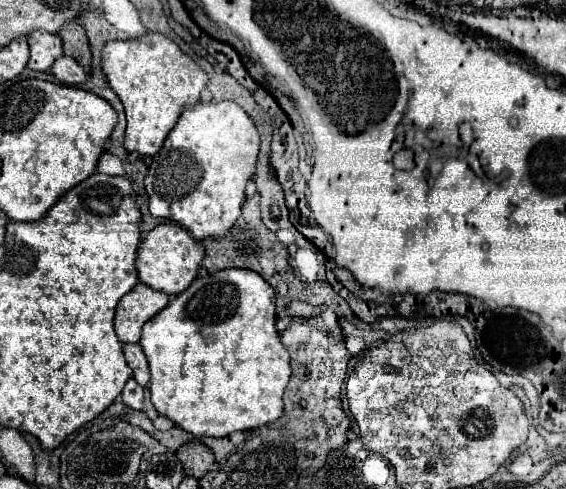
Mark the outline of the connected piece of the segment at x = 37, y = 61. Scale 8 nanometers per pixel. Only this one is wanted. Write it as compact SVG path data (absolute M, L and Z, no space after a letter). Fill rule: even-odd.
M33 31L27 35L29 47L31 47L31 59L29 69L33 71L49 71L51 63L57 61L63 55L63 43L59 35L45 33L45 31Z

